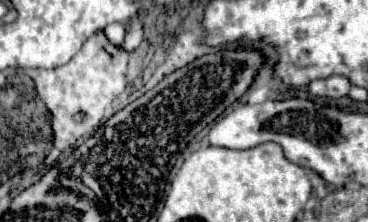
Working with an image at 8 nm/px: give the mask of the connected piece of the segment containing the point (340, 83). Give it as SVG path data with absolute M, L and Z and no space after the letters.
M333 75L329 79L317 79L309 85L309 93L317 97L329 97L329 99L339 99L349 93L351 83L345 77Z

